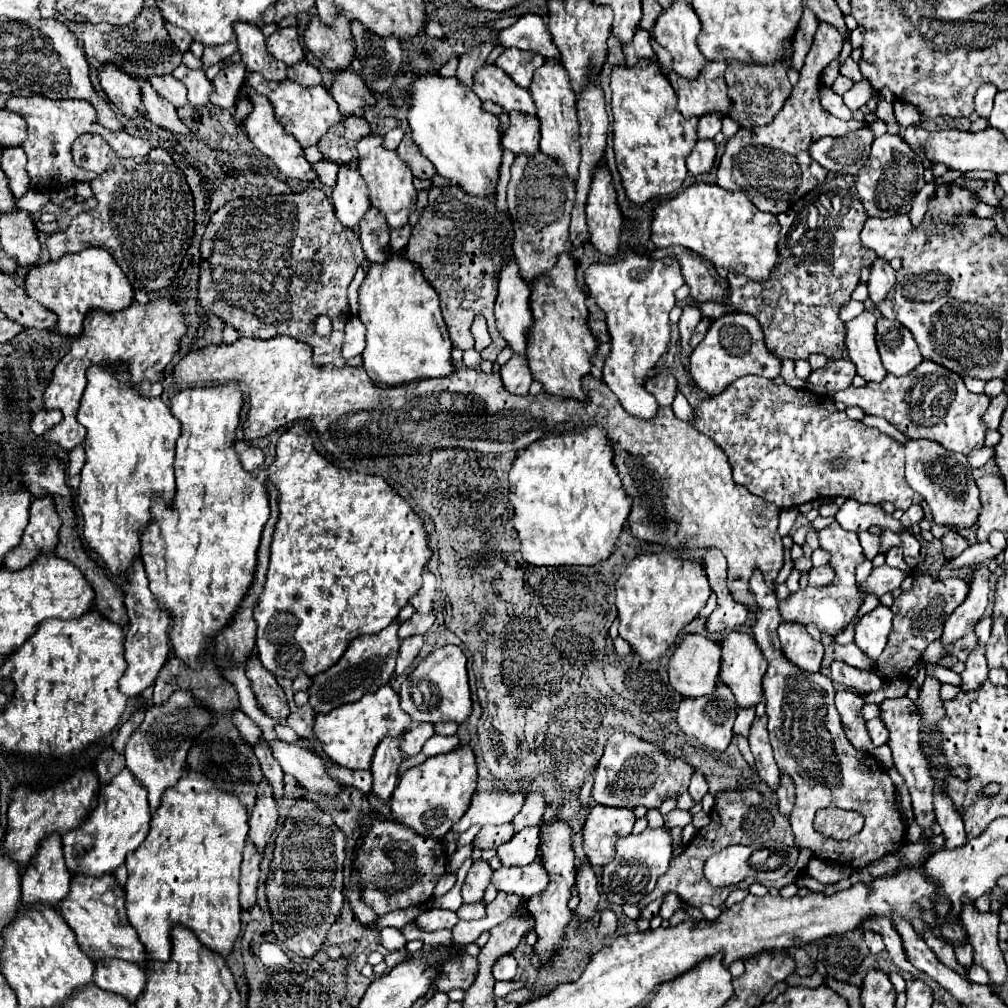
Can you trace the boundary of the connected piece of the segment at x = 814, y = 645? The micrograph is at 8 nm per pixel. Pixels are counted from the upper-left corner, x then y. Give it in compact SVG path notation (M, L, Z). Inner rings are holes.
M782 622L778 626L778 636L782 644L784 656L798 666L800 670L806 672L818 672L820 662L824 656L824 646L822 642L814 640L802 624L792 624L792 622Z

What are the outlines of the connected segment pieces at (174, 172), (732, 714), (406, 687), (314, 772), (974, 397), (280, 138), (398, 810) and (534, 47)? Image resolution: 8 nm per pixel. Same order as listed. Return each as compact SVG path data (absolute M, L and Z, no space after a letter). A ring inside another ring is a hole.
M82 134L72 144L72 156L76 166L100 174L92 182L98 204L94 210L78 214L68 230L48 236L46 248L50 260L56 262L64 254L100 246L114 256L134 290L144 290L148 294L168 290L194 236L194 198L184 172L174 164L172 156L160 148L144 158L120 162L98 134ZM134 262L142 262L142 276L134 272Z
M720 684L716 688L716 694L712 694L712 698L684 698L680 702L678 708L678 728L688 736L694 738L698 742L702 742L706 748L716 750L716 752L724 752L732 740L732 726L736 720L736 702L732 698L732 692L728 690L728 686Z
M444 646L430 652L412 674L406 676L400 688L400 708L414 722L464 722L472 712L468 676L466 676L466 656L458 646Z
M272 740L270 750L272 756L278 760L278 764L282 766L284 774L292 774L310 792L334 794L342 788L342 784L338 784L324 772L322 760L314 756L310 750L286 744L282 740Z
M922 360L922 364L906 376L886 374L882 382L868 382L861 387L851 385L842 392L832 394L832 398L836 402L844 402L846 406L860 406L866 414L886 418L908 438L934 440L950 452L968 456L974 448L984 446L988 426L982 416L990 406L990 398L986 394L970 392L962 376L930 360Z
M252 94L252 104L254 104L254 110L252 110L252 114L246 118L246 122L244 122L244 130L246 130L248 138L252 140L252 144L254 144L266 158L270 158L270 160L276 164L276 168L278 168L278 172L280 172L282 178L308 180L308 176L310 176L310 182L316 180L316 172L312 170L312 166L310 166L308 160L304 158L304 152L302 152L300 144L296 142L296 138L292 138L290 134L286 134L284 128L274 120L272 104L270 104L266 98L258 96L258 94Z
M470 744L458 746L448 754L428 758L420 766L410 768L398 782L392 794L392 814L398 822L414 832L430 838L442 838L452 824L456 824L468 810L472 794L476 792L478 772L476 758Z
M524 14L522 18L516 20L516 24L500 30L498 44L502 44L504 48L516 46L522 50L540 52L544 58L558 60L558 56L560 56L556 46L552 46L552 36L548 34L544 20L536 14Z

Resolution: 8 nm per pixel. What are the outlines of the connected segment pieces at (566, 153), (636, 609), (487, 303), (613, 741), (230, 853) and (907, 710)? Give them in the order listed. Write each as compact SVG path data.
M546 60L546 64L536 70L532 86L530 86L538 120L540 120L540 150L550 156L554 162L560 162L566 176L576 182L578 180L578 164L580 164L580 146L578 146L578 122L576 122L576 96L570 88L570 78L564 66L554 60Z
M672 554L636 556L616 582L620 636L642 660L658 660L678 642L680 632L700 614L710 592L708 578L696 562L678 560Z
M434 186L428 196L428 206L422 210L418 224L408 240L406 258L416 264L424 278L440 294L442 316L448 326L454 348L470 350L474 338L470 326L476 314L482 314L488 322L492 344L482 350L482 360L496 362L496 356L504 350L506 342L500 338L494 326L494 302L498 294L498 274L514 260L514 228L510 216L496 210L494 202L484 198L472 198L464 194L460 186Z
M614 734L608 738L604 756L598 762L592 798L596 800L596 804L614 808L660 808L666 798L678 798L688 790L692 772L694 770L688 762L670 760L654 744L640 740L634 734Z
M186 774L180 782L168 788L162 796L162 806L156 810L150 822L150 834L138 846L138 850L128 852L126 868L126 914L134 930L138 932L140 942L146 946L148 966L152 968L156 962L168 962L172 952L172 928L176 924L192 930L196 938L208 946L212 952L228 958L234 950L236 938L240 934L240 902L238 902L238 878L242 864L242 850L246 846L248 836L248 810L238 798L232 794L222 794L216 790L210 780L200 774Z
M906 696L902 698L888 698L880 704L880 720L884 722L884 726L890 732L890 740L888 746L892 750L892 758L894 758L894 766L896 770L902 774L902 778L906 780L906 786L910 790L912 796L912 810L916 816L916 822L922 826L924 836L932 836L930 832L930 824L934 822L934 808L932 808L932 778L928 774L928 764L924 762L924 756L920 754L920 742L918 742L918 710L914 706L914 702Z

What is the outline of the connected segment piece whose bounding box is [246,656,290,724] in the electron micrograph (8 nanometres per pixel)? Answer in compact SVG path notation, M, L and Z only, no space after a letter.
M256 656L250 658L250 662L246 664L246 676L252 682L252 692L260 704L260 708L274 718L276 722L286 722L290 710L284 698L284 690L278 686L274 674L268 674L268 670L264 670L264 666L260 666L260 660Z

